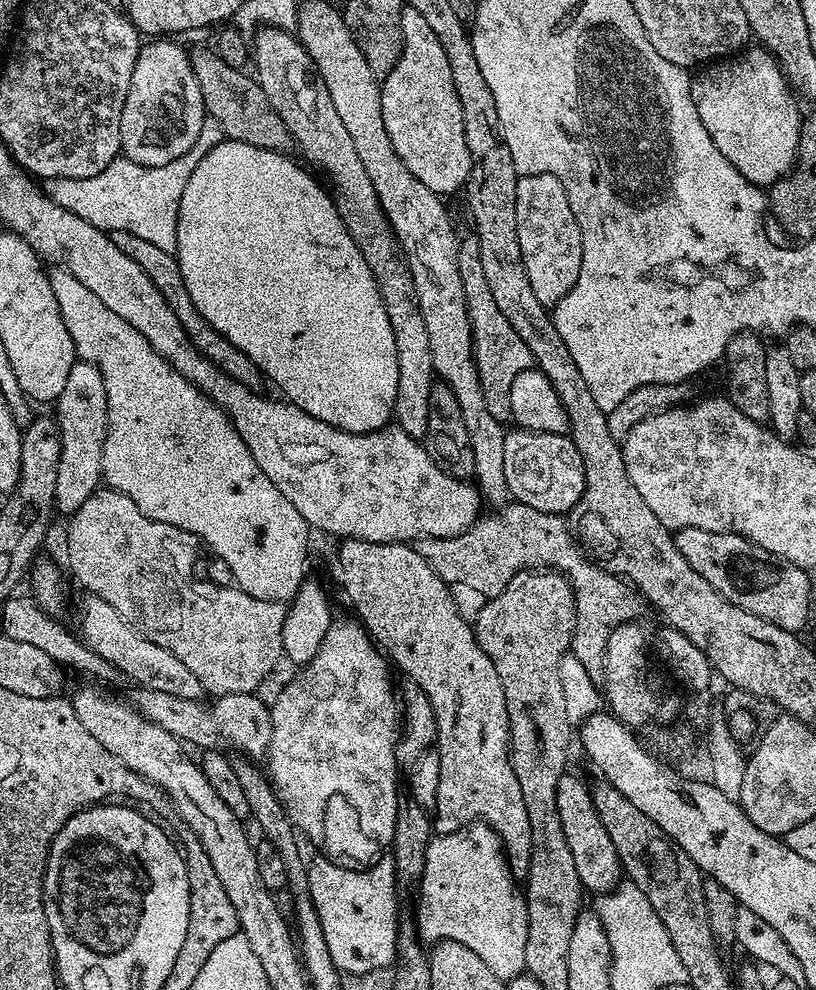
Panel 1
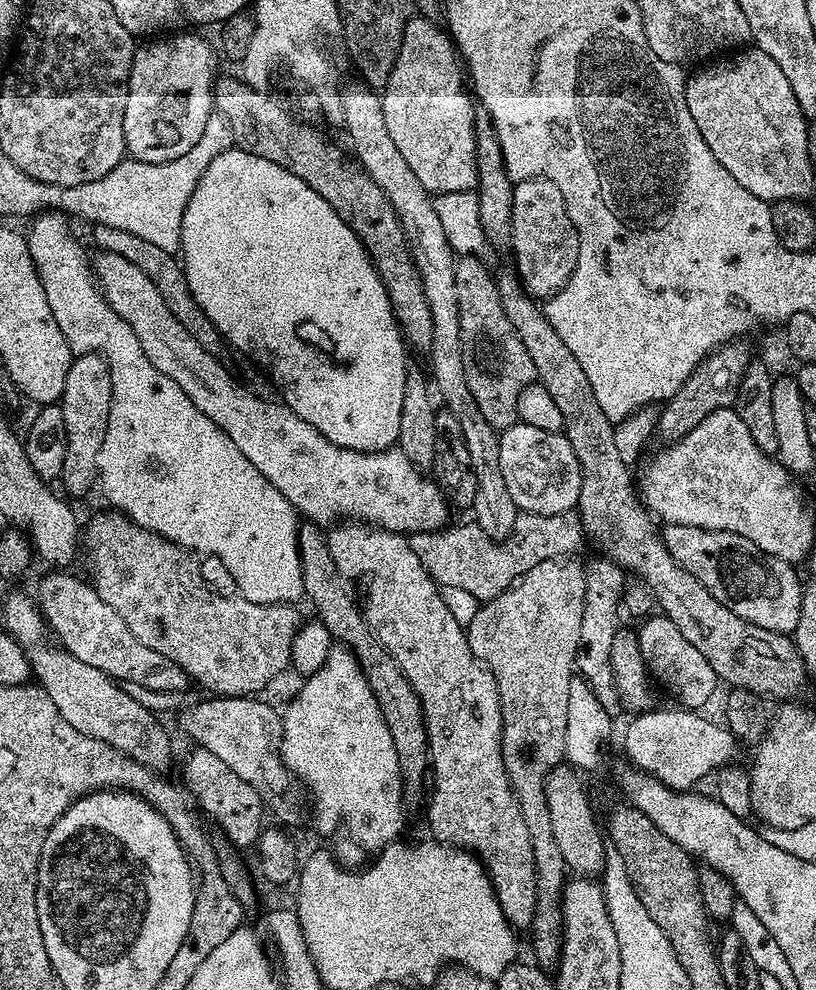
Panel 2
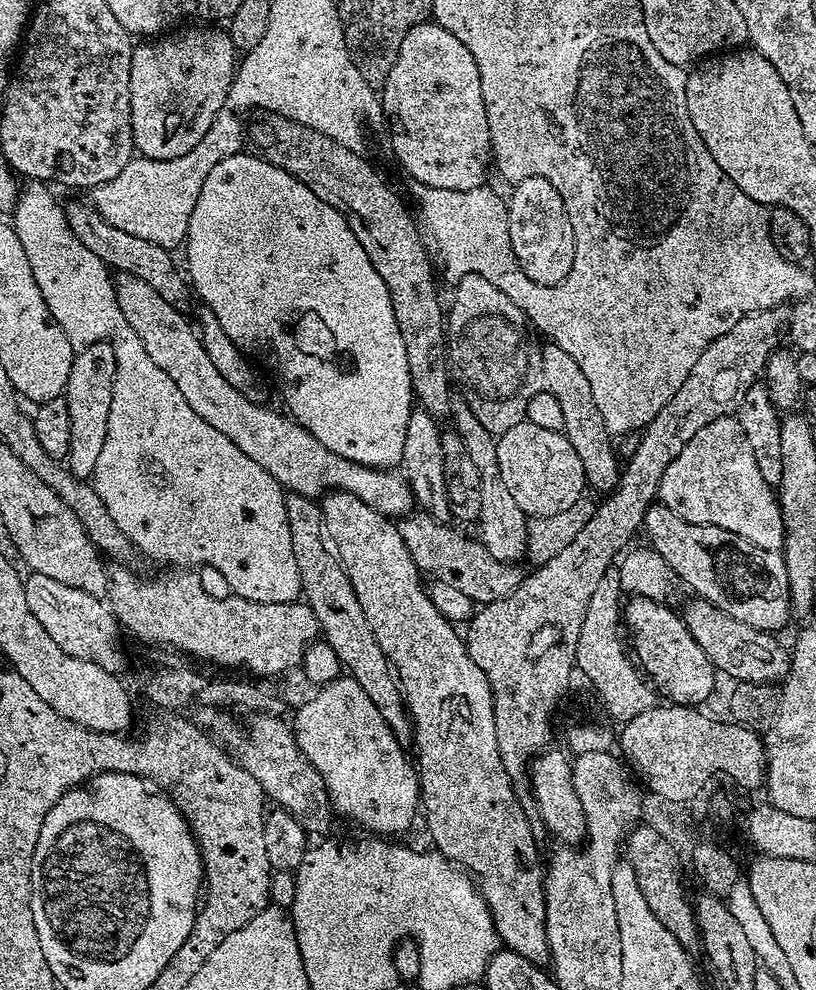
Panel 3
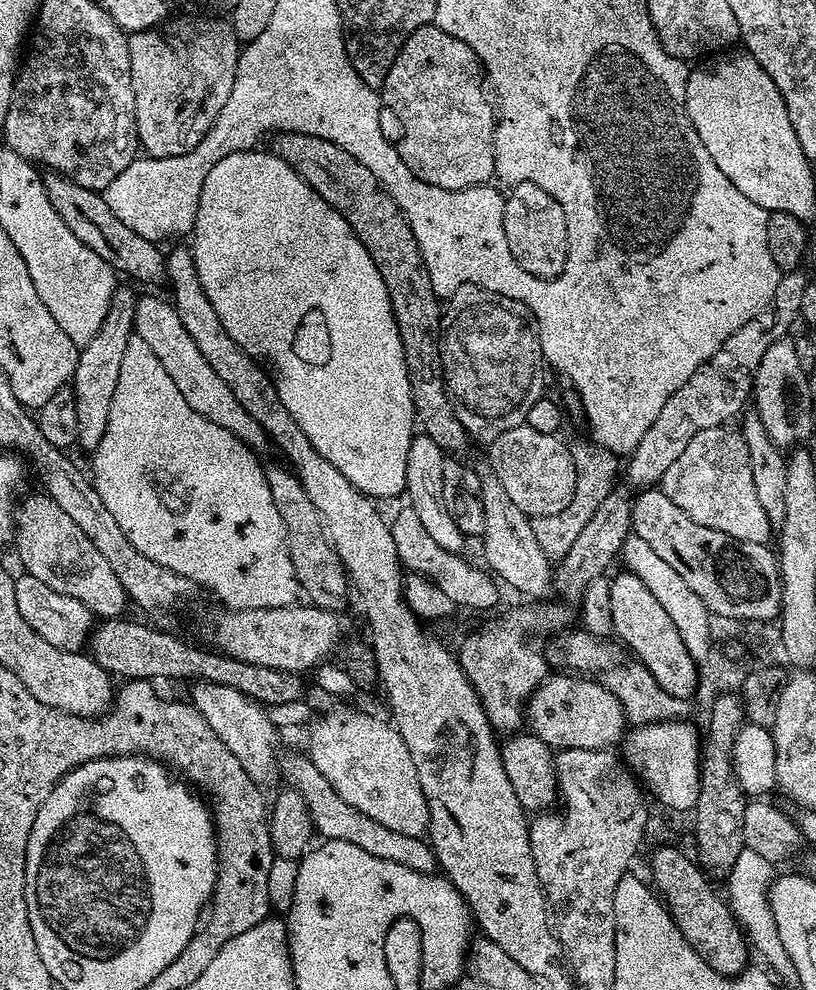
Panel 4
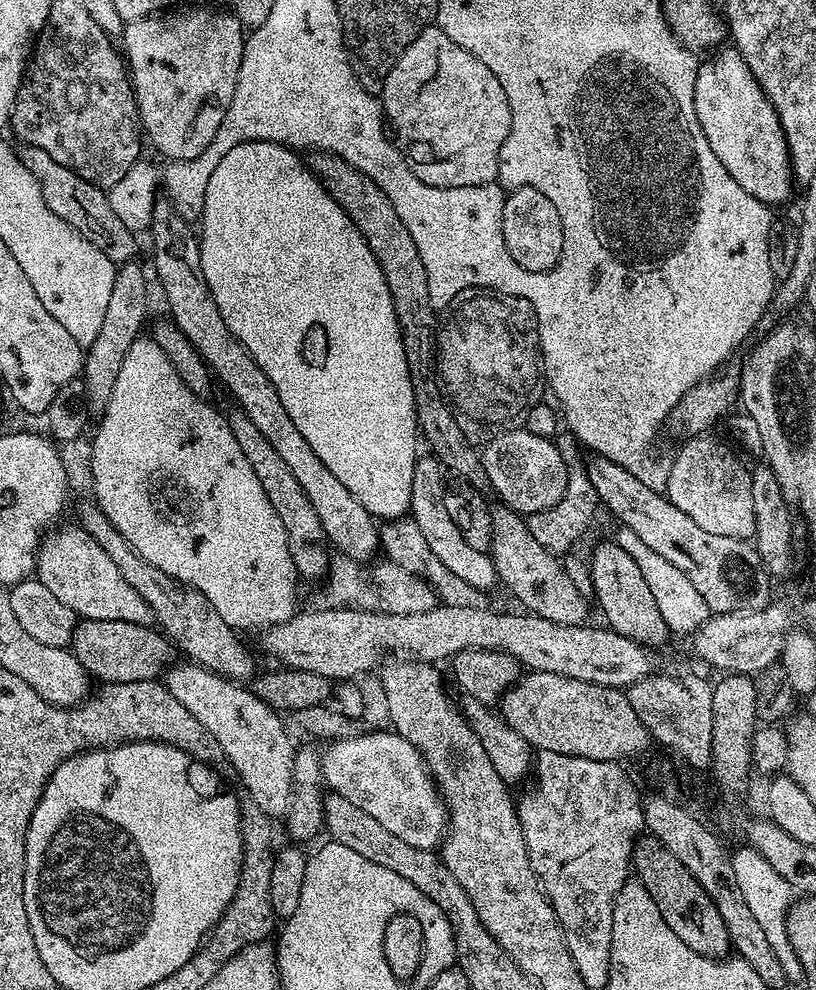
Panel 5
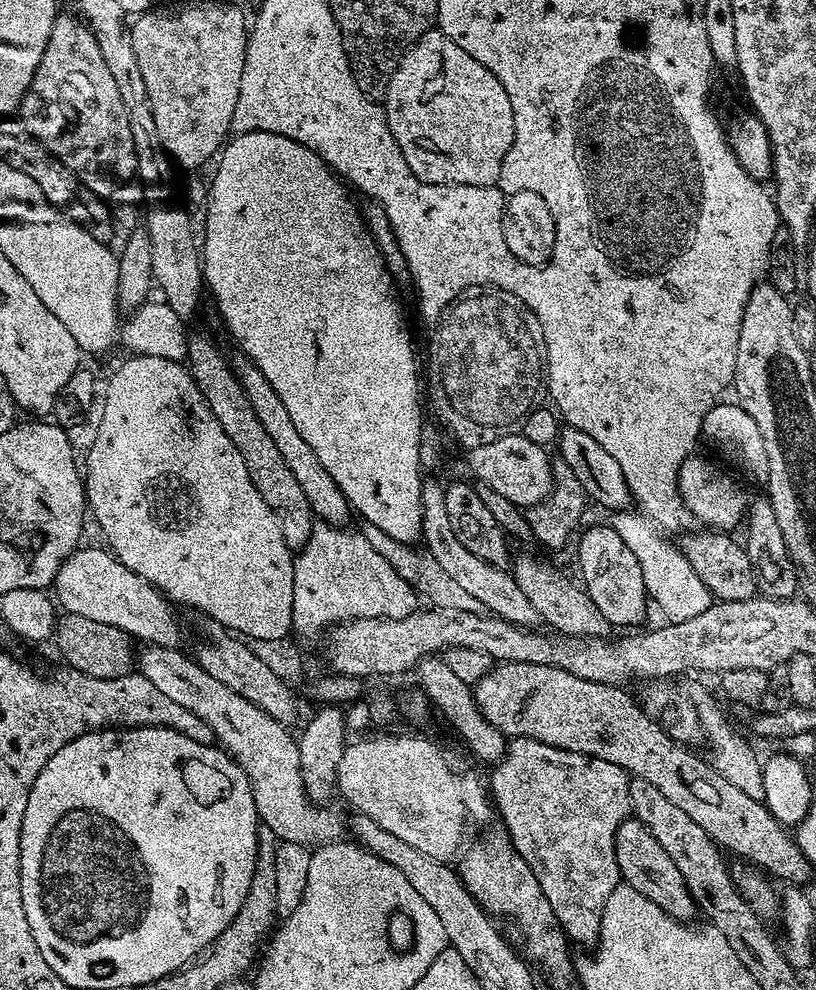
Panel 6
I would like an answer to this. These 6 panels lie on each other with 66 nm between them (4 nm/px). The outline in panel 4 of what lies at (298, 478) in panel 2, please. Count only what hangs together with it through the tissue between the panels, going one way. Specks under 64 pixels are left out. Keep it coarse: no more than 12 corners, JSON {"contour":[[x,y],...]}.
{"contour":[[141,295],[132,326],[190,410],[253,450],[263,426],[202,358],[171,299]]}

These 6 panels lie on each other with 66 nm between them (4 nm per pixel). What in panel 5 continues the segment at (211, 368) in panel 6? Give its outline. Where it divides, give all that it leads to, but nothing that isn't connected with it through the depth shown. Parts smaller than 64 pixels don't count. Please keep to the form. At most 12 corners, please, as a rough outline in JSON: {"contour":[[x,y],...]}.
{"contour":[[239,410],[228,425],[286,526],[297,577],[322,580],[330,548],[306,490]]}

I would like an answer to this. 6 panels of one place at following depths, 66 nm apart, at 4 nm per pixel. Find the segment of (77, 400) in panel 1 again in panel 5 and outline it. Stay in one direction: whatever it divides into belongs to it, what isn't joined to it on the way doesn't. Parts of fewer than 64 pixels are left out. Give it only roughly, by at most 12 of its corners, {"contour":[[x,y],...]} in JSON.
{"contour":[[117,267],[82,379],[96,410],[148,316],[148,280]]}

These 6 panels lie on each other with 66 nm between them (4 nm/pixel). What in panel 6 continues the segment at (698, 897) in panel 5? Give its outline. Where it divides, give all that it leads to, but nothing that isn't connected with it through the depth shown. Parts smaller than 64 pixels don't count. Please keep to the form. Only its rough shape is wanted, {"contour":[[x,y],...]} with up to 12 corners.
{"contour":[[623,820],[614,854],[623,883],[666,914],[692,922],[698,909],[654,834]]}

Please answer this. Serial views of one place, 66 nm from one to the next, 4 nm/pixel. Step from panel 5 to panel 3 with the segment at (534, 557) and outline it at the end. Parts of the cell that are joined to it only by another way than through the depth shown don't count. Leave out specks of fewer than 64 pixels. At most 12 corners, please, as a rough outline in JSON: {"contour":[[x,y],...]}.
{"contour":[[452,397],[478,469],[478,539],[505,566],[527,553],[529,517],[498,470],[497,437]]}

